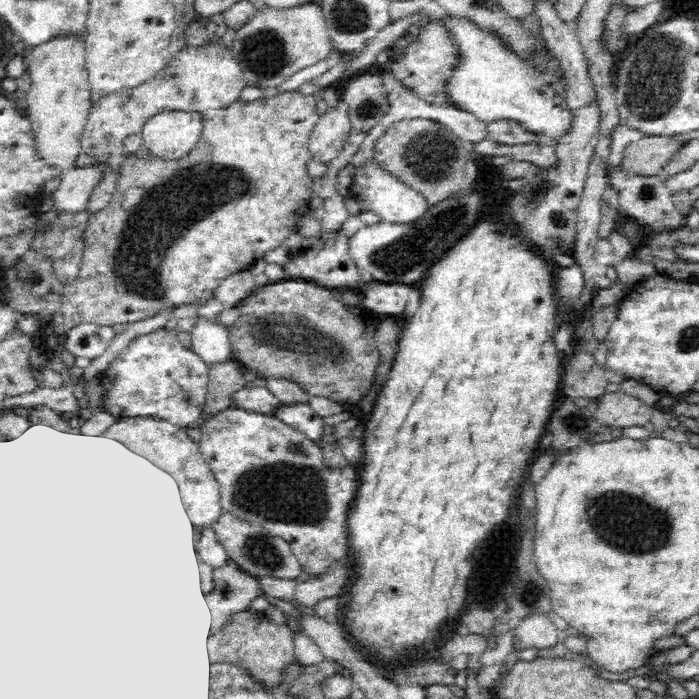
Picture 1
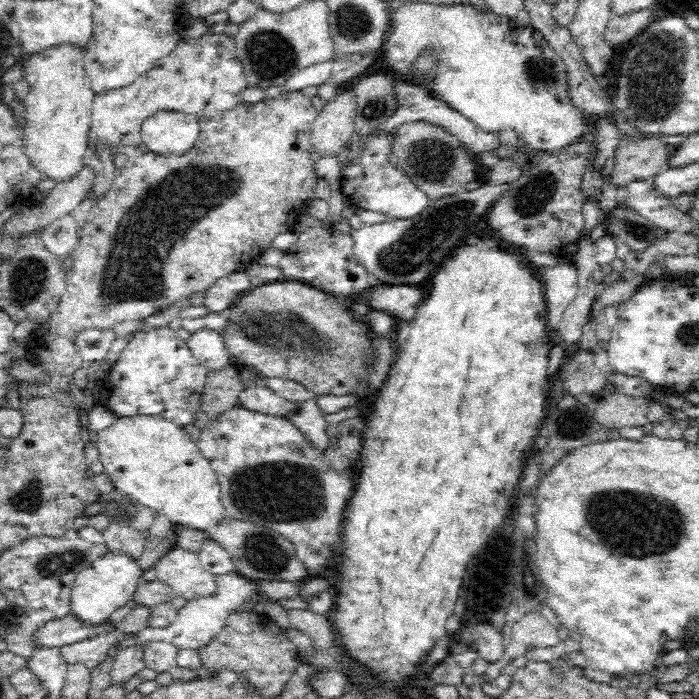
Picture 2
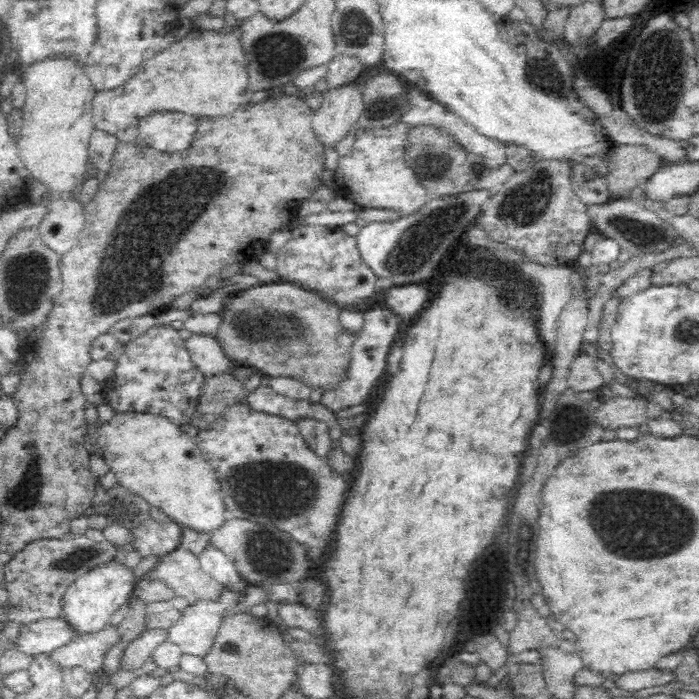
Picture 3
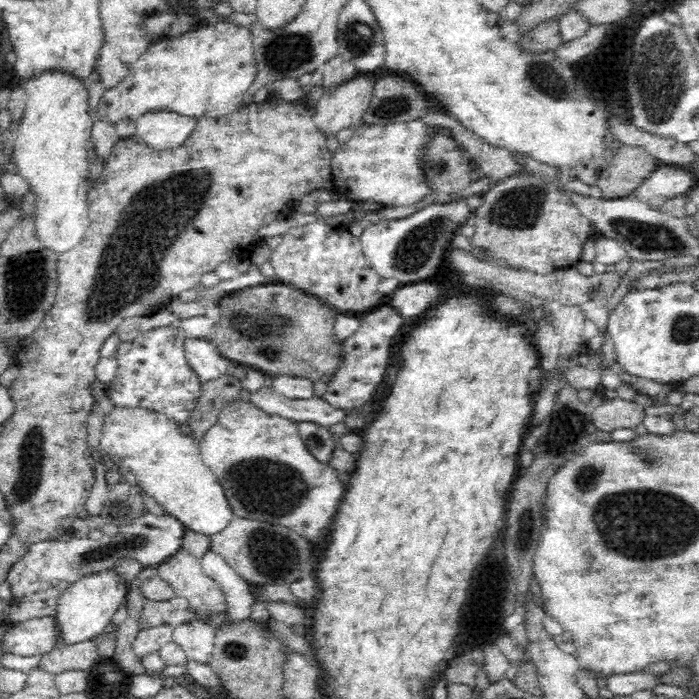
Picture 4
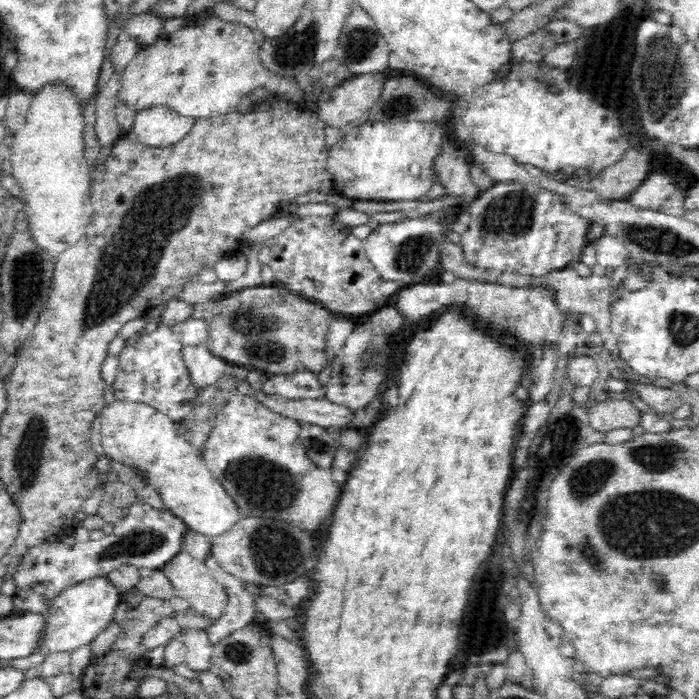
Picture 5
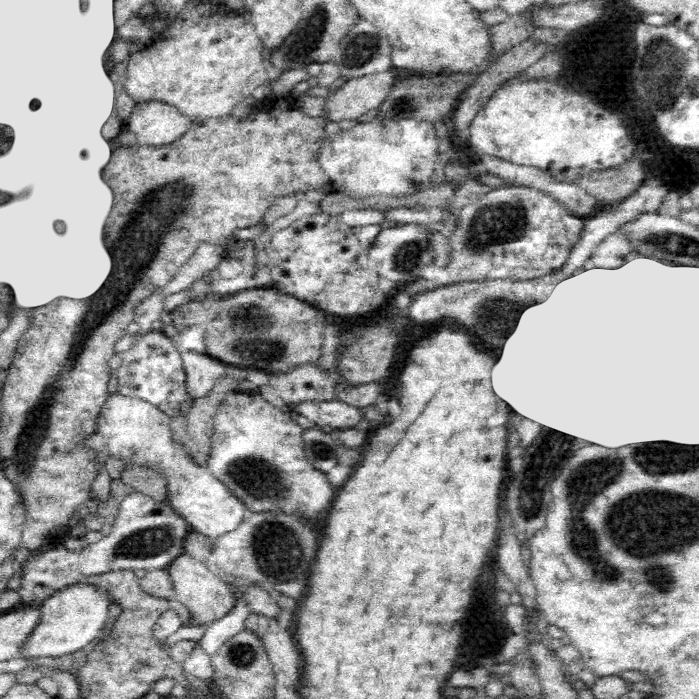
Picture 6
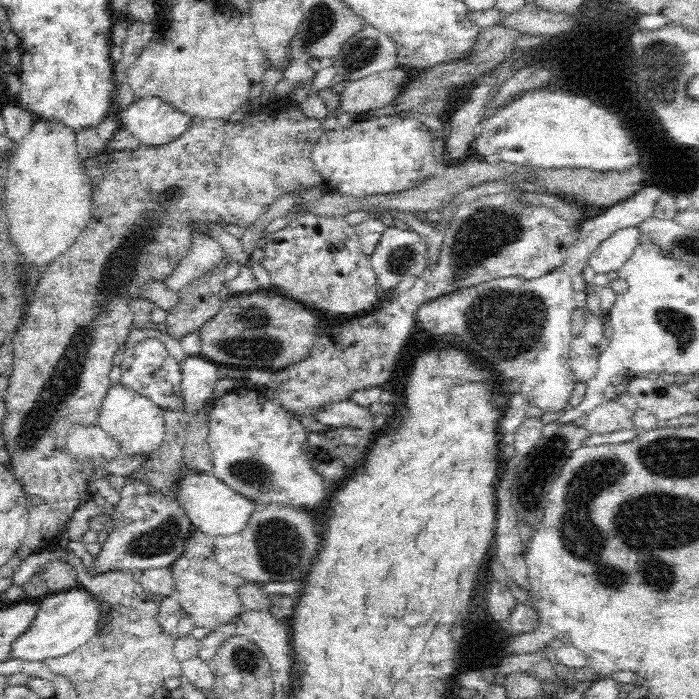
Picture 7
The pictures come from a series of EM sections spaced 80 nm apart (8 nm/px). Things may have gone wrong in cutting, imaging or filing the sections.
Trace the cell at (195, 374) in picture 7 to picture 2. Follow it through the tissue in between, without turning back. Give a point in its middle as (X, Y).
(206, 346)

